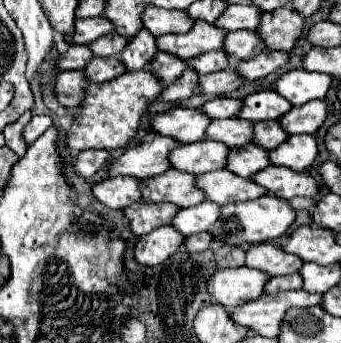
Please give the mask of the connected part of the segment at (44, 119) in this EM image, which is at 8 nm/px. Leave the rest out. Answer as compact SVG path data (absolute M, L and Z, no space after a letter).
M32 116L30 124L24 130L24 138L28 144L32 144L38 136L42 136L48 128L52 126L52 118L50 116Z

